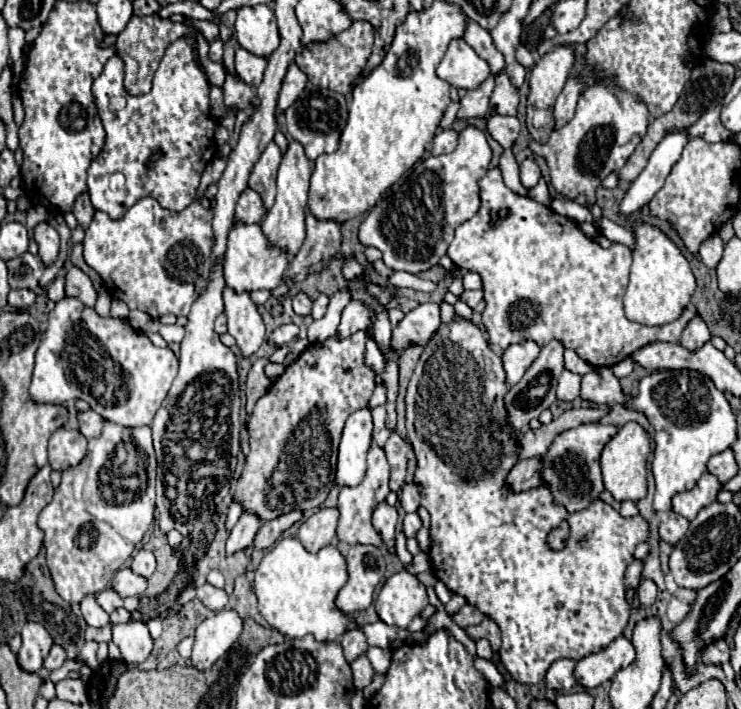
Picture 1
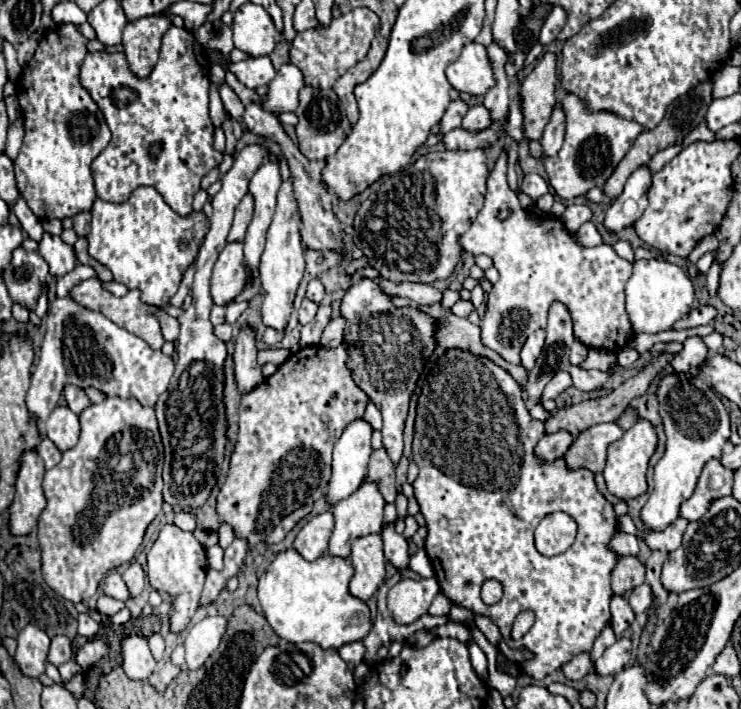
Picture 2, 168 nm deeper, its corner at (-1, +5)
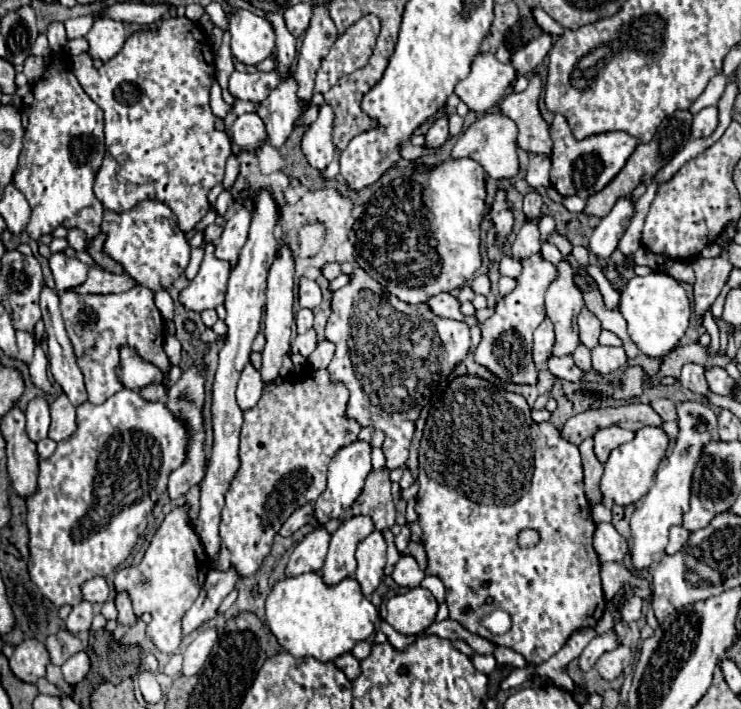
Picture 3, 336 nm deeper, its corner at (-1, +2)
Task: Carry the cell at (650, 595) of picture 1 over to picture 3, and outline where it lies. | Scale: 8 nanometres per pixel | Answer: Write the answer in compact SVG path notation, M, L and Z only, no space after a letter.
M631 597L623 607L621 607L621 621L637 621L641 617L641 597Z

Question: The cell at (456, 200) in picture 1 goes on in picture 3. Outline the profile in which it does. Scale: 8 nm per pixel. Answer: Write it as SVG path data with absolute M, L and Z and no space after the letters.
M449 159L433 167L431 173L405 173L389 185L381 185L367 201L365 213L351 229L355 259L361 269L379 281L389 293L405 303L423 303L437 293L451 293L481 267L481 221L485 217L485 173L473 159Z

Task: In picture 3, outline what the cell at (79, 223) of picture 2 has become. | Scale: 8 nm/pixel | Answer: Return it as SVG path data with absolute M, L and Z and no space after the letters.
M69 229L67 241L69 241L69 247L75 249L75 251L85 251L87 249L87 237L79 229Z

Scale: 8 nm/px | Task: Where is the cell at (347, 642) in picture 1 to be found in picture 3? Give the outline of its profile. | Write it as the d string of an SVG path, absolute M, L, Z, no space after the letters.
M345 653L345 655L341 655L341 657L337 657L335 659L335 665L347 675L347 679L349 681L353 681L357 675L359 675L359 661L351 655L351 653Z

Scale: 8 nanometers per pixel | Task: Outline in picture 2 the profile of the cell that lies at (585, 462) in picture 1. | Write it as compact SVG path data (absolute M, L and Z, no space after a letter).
M597 424L591 426L579 436L573 438L573 444L563 454L569 470L587 468L591 472L603 472L607 446L623 436L623 430L617 424Z

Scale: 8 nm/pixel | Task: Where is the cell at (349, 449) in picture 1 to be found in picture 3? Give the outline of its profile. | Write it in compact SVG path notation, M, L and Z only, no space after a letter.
M355 441L343 449L339 449L339 453L333 457L333 461L329 465L327 489L315 501L315 519L321 525L325 525L333 519L343 517L351 509L351 505L359 497L359 493L363 491L363 485L365 485L365 479L369 473L371 473L371 447L369 447L369 443Z

